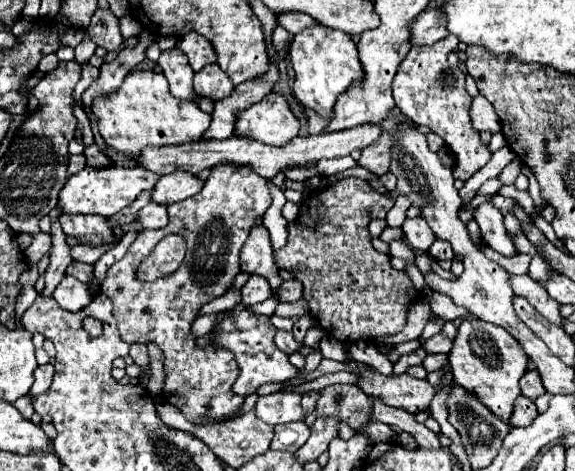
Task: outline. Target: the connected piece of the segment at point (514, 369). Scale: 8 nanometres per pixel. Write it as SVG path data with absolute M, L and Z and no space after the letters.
M473 317L461 321L453 349L449 351L449 367L453 371L455 383L477 393L481 403L507 423L513 411L513 401L517 399L517 395L521 395L519 379L527 369L527 361L529 359L525 351L509 331Z

